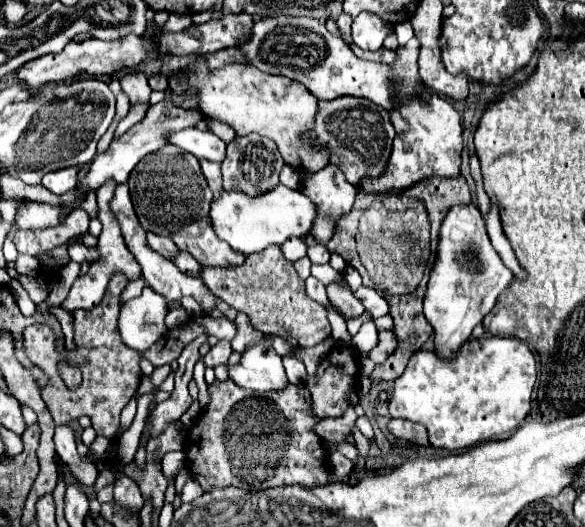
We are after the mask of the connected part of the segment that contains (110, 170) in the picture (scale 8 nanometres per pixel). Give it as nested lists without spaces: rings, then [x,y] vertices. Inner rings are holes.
[[[166,91],[164,99],[162,99],[160,103],[156,103],[156,105],[152,105],[152,107],[146,111],[146,115],[144,115],[142,121],[138,121],[134,127],[130,127],[122,137],[114,139],[104,153],[100,153],[100,155],[94,157],[92,167],[90,167],[86,179],[78,185],[78,189],[84,191],[84,195],[86,195],[88,191],[96,191],[98,187],[102,187],[102,183],[104,183],[106,179],[114,179],[116,183],[124,183],[124,181],[128,179],[130,171],[136,167],[136,163],[138,163],[144,155],[158,151],[158,149],[166,143],[166,141],[164,141],[164,133],[178,133],[180,129],[196,127],[196,123],[200,123],[200,121],[204,121],[204,113],[200,113],[200,111],[196,111],[196,109],[180,109],[178,105],[172,105],[172,101],[170,101],[170,91]]]

